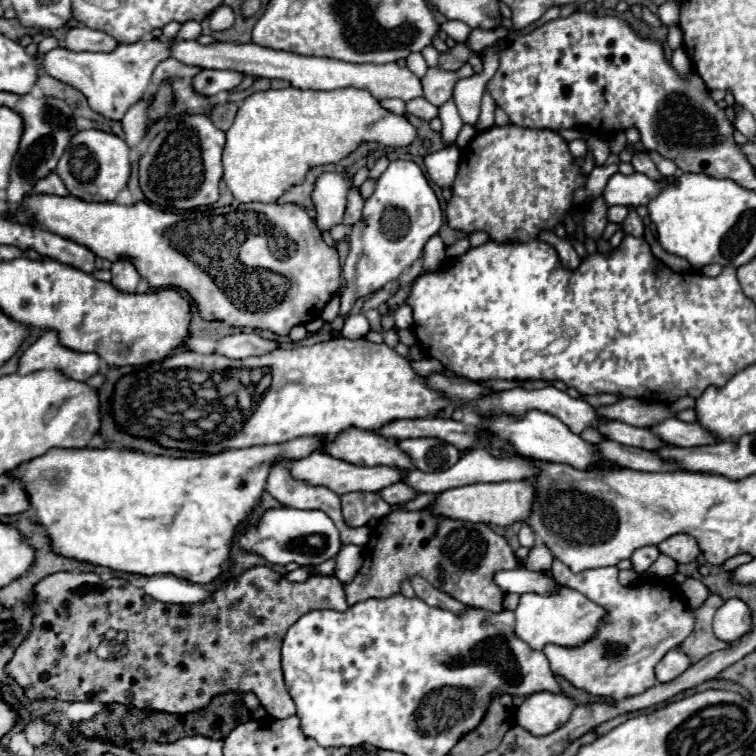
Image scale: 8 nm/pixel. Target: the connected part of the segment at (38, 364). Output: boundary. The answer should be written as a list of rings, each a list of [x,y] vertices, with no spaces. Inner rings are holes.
[[[48,330],[22,354],[18,372],[32,374],[48,368],[62,370],[72,380],[86,382],[100,370],[100,358],[98,354],[82,354],[62,346],[58,332]]]

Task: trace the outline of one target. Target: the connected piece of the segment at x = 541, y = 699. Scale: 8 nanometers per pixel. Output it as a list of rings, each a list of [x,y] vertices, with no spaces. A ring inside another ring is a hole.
[[[536,692],[516,710],[516,724],[534,736],[546,736],[566,724],[574,708],[574,700],[566,694]]]

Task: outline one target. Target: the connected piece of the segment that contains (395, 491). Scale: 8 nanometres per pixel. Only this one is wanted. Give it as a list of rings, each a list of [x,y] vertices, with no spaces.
[[[396,482],[396,484],[380,490],[378,494],[380,494],[388,504],[396,506],[396,504],[406,504],[406,502],[410,502],[412,498],[416,498],[418,492],[416,492],[414,488],[410,488],[406,482]]]

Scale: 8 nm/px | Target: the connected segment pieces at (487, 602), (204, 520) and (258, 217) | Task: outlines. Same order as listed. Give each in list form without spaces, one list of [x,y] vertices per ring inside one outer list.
[[[394,508],[390,514],[386,514],[374,526],[374,530],[370,534],[370,542],[362,550],[362,558],[364,558],[364,564],[362,564],[360,572],[356,574],[356,578],[350,584],[344,586],[350,606],[356,602],[368,600],[368,598],[392,596],[392,594],[400,592],[402,580],[418,574],[418,576],[426,578],[434,588],[450,594],[452,598],[460,600],[466,606],[500,612],[504,592],[496,584],[490,584],[490,576],[498,570],[514,570],[520,566],[512,548],[504,540],[504,536],[496,534],[486,524],[474,524],[474,522],[462,522],[462,520],[452,520],[452,518],[444,518],[444,516],[434,516],[430,510],[410,512],[404,508]]]
[[[294,438],[282,444],[224,450],[202,458],[170,458],[112,448],[54,448],[8,474],[14,480],[22,480],[30,496],[34,518],[46,528],[50,540],[54,540],[54,552],[120,572],[132,572],[142,576],[174,574],[190,582],[208,584],[214,582],[220,574],[228,572],[228,568],[232,566],[230,546],[236,528],[258,506],[266,488],[270,460],[278,460],[278,456],[286,456],[288,460],[300,460],[318,450],[318,440],[322,438]]]
[[[26,194],[14,214],[6,218],[18,224],[40,226],[62,238],[74,240],[76,244],[90,248],[96,256],[110,262],[126,256],[134,262],[138,274],[144,276],[152,288],[172,286],[186,290],[198,304],[204,320],[220,320],[236,328],[268,328],[284,336],[296,324],[306,324],[316,318],[326,302],[342,288],[340,258],[336,248],[322,240],[322,234],[310,216],[296,204],[248,202],[178,214],[158,210],[146,202],[122,206],[116,202],[86,202],[70,194]]]

